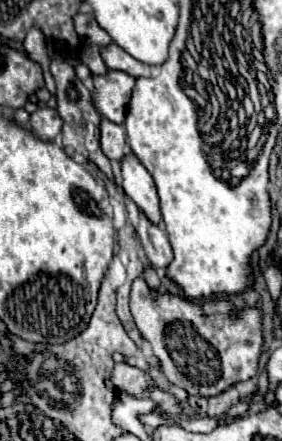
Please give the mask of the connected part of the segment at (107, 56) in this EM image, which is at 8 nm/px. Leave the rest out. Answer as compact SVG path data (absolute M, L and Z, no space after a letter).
M108 44L104 48L100 48L100 54L102 54L102 60L104 64L110 68L110 70L122 70L134 78L140 78L140 76L150 76L150 66L132 58L128 52L124 52L118 44Z

